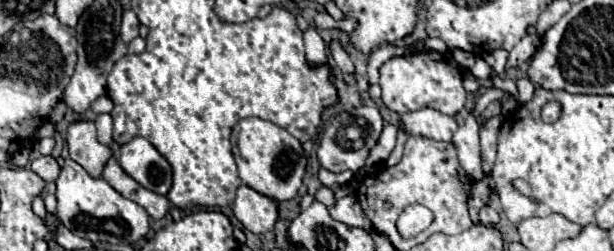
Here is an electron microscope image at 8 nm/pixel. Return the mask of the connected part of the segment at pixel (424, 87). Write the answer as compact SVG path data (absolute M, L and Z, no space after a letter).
M421 51L403 57L391 57L379 67L379 73L379 85L383 89L381 99L397 113L433 107L437 111L445 111L445 115L455 115L465 105L467 91L463 89L463 69L455 63L451 53Z

